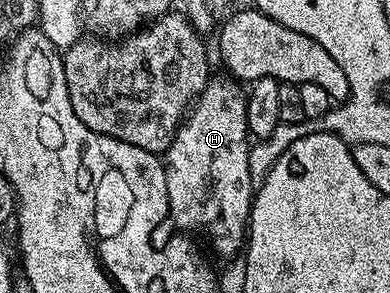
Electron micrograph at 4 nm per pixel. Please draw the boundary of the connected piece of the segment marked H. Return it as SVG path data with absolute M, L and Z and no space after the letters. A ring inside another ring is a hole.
M210 78L163 152L163 162L169 198L168 222L173 222L178 232L193 237L202 235L215 254L229 261L240 256L247 243L255 181L249 173L251 136L243 87L235 78L224 78Z

